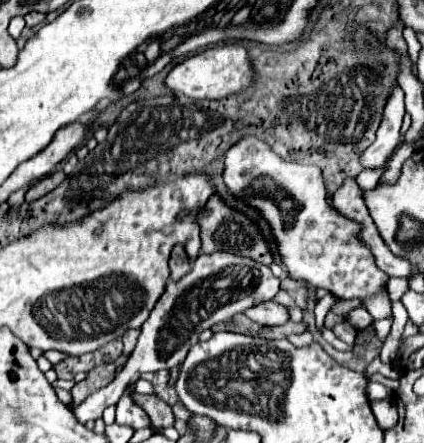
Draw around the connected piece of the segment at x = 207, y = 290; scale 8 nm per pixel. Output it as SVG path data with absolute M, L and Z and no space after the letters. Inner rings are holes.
M214 251L200 253L192 263L190 273L186 273L178 281L168 281L162 297L152 309L150 317L142 325L142 333L138 337L136 349L132 351L124 369L116 375L114 383L98 389L88 399L84 399L74 415L80 425L86 421L96 421L102 417L102 411L110 405L116 405L128 385L134 385L136 379L146 371L158 369L174 369L184 363L188 349L198 341L198 335L204 329L210 329L216 323L226 323L236 313L242 313L250 305L270 301L280 291L280 279L272 275L268 265L252 261L248 257L230 253L230 251Z

